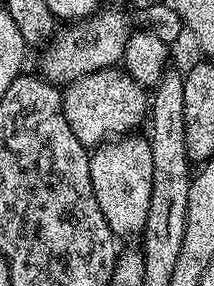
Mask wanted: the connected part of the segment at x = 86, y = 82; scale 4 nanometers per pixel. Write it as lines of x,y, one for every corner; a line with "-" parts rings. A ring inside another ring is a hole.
123,67
103,68
72,81
63,89
64,113
74,138
92,150
113,138
132,134
145,123
150,112
150,96
145,85
139,84

